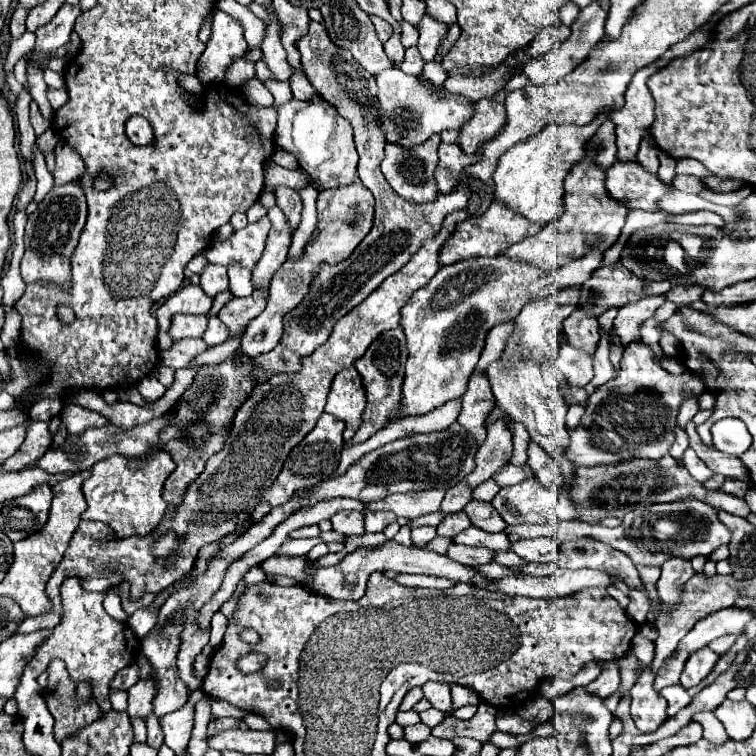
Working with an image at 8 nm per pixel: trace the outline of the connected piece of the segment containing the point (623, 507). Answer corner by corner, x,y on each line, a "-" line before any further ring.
666,453
660,461
640,461
638,457
632,461
616,461
616,465
596,465
596,467
578,467
576,481
572,485
572,497
576,509
580,511
580,521
598,523
602,517
624,517
636,505
648,503
672,503
684,499
698,499
716,509
724,509
732,515
746,517
750,513
746,501
742,497
724,493
724,491
708,491
702,483
694,481
694,477
670,455

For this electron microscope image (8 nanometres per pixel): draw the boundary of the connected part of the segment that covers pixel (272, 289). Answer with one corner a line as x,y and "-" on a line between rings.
352,183
352,185
336,187
336,189
324,189
318,193
316,229
314,229
302,257
287,258
282,267
274,274
268,288
266,309
248,323
248,329
242,335
242,347
240,347
242,353
260,355
264,351
270,351
278,343
278,339
272,339
272,337
282,337
284,315
288,315
292,309
296,309
298,303
304,299
304,295
308,293
310,285
320,269
320,263
336,265
336,263
348,259
354,253
354,249
360,245
360,241
370,233
372,217
374,217
374,199
372,199
372,193
362,183

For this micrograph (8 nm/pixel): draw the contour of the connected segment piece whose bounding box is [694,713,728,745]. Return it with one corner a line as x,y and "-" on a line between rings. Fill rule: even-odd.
698,713
694,719
696,719
698,723
702,723
702,727
704,727
704,737
706,737
710,743
722,745
722,743
728,741
728,735
726,735
724,727
722,727
722,723
714,717
714,713

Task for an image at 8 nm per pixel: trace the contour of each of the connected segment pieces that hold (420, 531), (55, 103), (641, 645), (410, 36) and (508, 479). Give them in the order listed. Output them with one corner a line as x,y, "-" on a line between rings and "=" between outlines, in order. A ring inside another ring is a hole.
414,527
412,529
412,541
416,545
424,545
428,541
432,541
436,535
436,529
434,527
=
48,89
48,101
52,109
60,109
68,101
68,91
66,89
=
636,635
636,637
632,639
632,649
630,649
630,653
632,653
638,661
642,661
644,665
650,665
650,663
652,663
652,657
654,657
654,643
648,641
644,635
=
402,21
400,25
402,25
402,45
404,47
416,45
416,41
418,41
418,29
414,25
408,25
406,21
=
504,465
504,469
500,469
500,473
496,473
494,475
494,481
498,481
498,485
502,485
502,487
506,487
506,485
516,485
516,483
522,483
524,479
528,479
528,477
534,477
534,471
526,465
526,469
524,467
518,467
518,465

